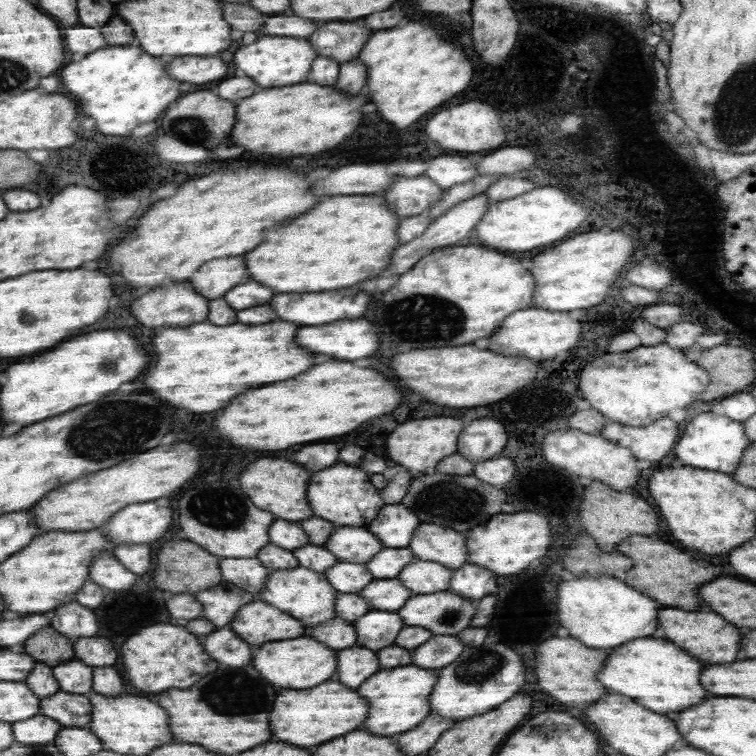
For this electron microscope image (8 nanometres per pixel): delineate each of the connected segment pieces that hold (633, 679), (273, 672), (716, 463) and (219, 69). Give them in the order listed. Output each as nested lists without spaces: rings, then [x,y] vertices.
[[[636,638],[610,652],[608,662],[604,662],[600,670],[600,682],[608,686],[608,692],[624,694],[640,702],[640,706],[648,706],[648,710],[668,714],[704,700],[706,690],[698,682],[700,670],[702,664],[680,650],[676,644],[660,638]]]
[[[300,636],[288,642],[266,642],[264,646],[258,646],[256,654],[252,654],[252,666],[260,670],[260,676],[272,686],[306,690],[306,688],[314,688],[316,684],[326,682],[334,674],[336,652],[308,636]]]
[[[712,411],[697,414],[686,422],[684,433],[680,435],[680,440],[676,441],[676,459],[680,460],[684,466],[694,468],[704,468],[704,470],[716,470],[730,474],[743,460],[744,449],[752,444],[744,432],[744,424],[736,422],[735,419],[728,418],[727,415],[712,414]]]
[[[210,56],[210,58],[174,58],[166,64],[168,74],[180,82],[190,84],[206,84],[212,80],[220,80],[226,74],[224,60]]]

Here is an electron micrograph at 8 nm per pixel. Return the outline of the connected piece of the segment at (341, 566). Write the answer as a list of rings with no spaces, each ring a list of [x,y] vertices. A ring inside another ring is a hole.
[[[338,561],[330,570],[324,571],[328,582],[339,593],[356,594],[372,580],[372,574],[366,570],[364,564],[356,564],[356,562],[342,562]]]

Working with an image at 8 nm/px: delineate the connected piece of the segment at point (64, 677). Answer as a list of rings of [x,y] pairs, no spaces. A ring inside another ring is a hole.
[[[76,658],[53,666],[52,672],[59,682],[60,690],[68,690],[72,694],[87,694],[94,690],[94,668]]]

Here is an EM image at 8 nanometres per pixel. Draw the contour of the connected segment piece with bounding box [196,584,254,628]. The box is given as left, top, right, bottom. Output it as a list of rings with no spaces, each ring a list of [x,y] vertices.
[[[230,584],[230,588],[216,586],[212,590],[204,590],[204,592],[196,594],[196,598],[202,602],[204,618],[210,620],[218,628],[226,626],[234,618],[234,614],[238,612],[240,606],[254,600],[254,596],[250,592],[240,590],[232,584]]]

